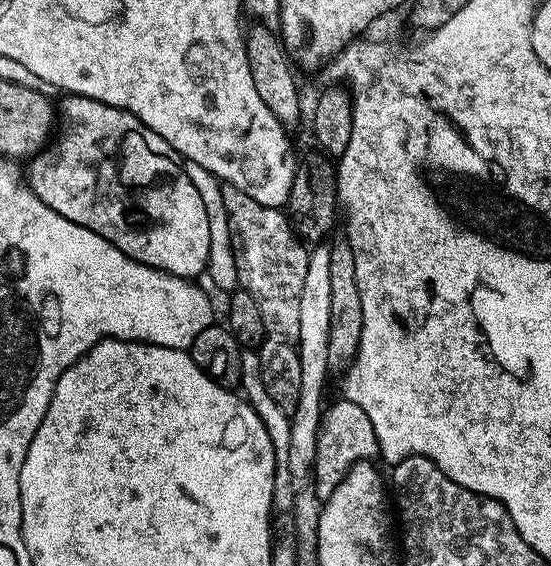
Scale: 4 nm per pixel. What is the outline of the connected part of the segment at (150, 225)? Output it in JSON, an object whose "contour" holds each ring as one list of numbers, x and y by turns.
{"contour":[[67,95,65,99,62,108,60,104,60,119,56,124,56,135,53,137,52,143,29,161,30,169,25,169,24,172,24,179,36,194,36,198,40,198,40,202,52,206,52,210,56,210,56,214,68,218,68,222,76,222,80,226,100,234,100,238,112,242,112,246,116,246,123,254,136,262,159,268,161,272,171,272,174,276,187,278,202,276,207,271,206,263,209,254,208,211,205,209,203,199,200,198,199,191,192,184,192,179,188,178,188,174,185,173,182,157,174,151,172,145,164,142,164,138,160,138,160,134,156,134,151,128,144,126,144,122,140,122,130,112,113,108,104,102,96,102,87,96]]}

